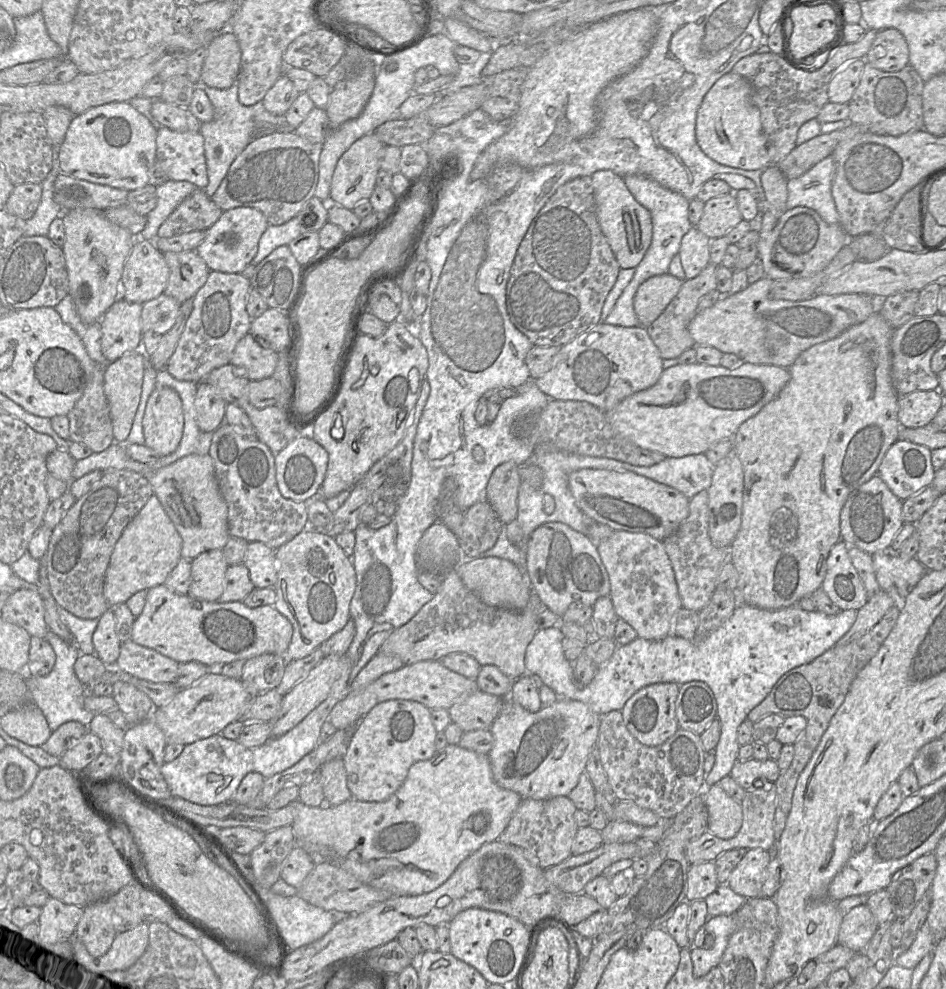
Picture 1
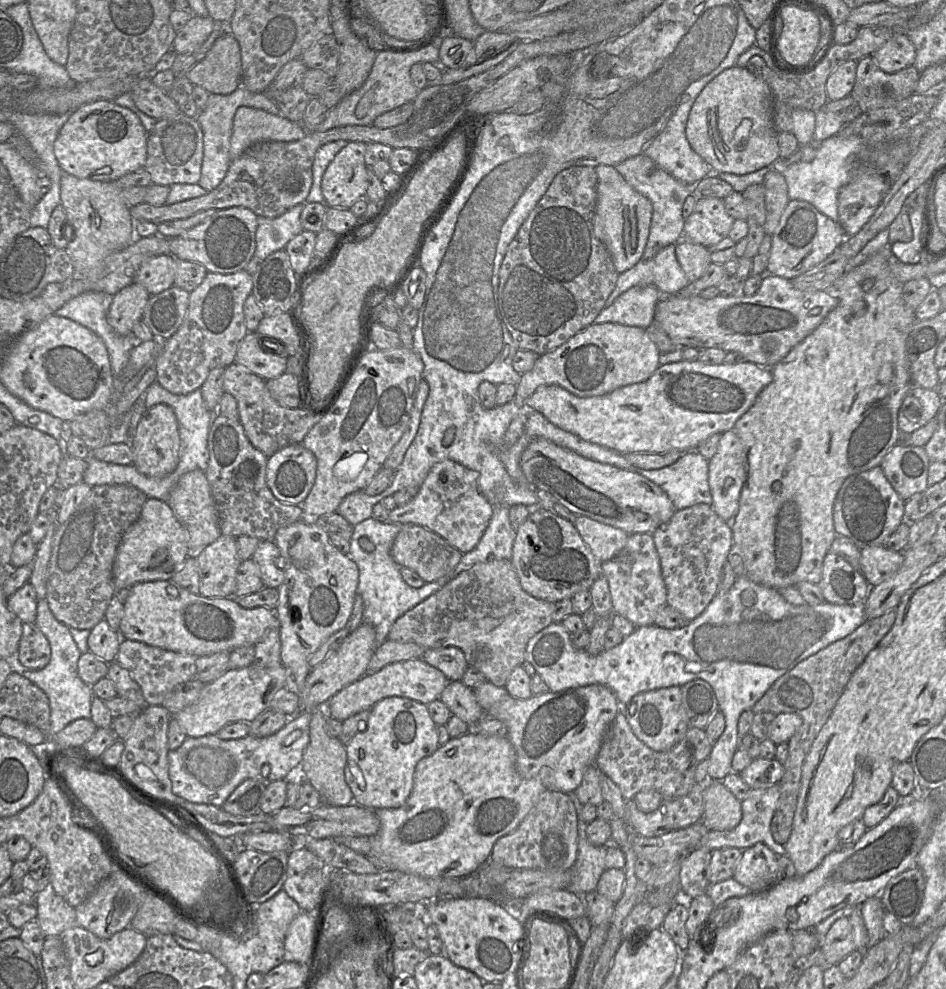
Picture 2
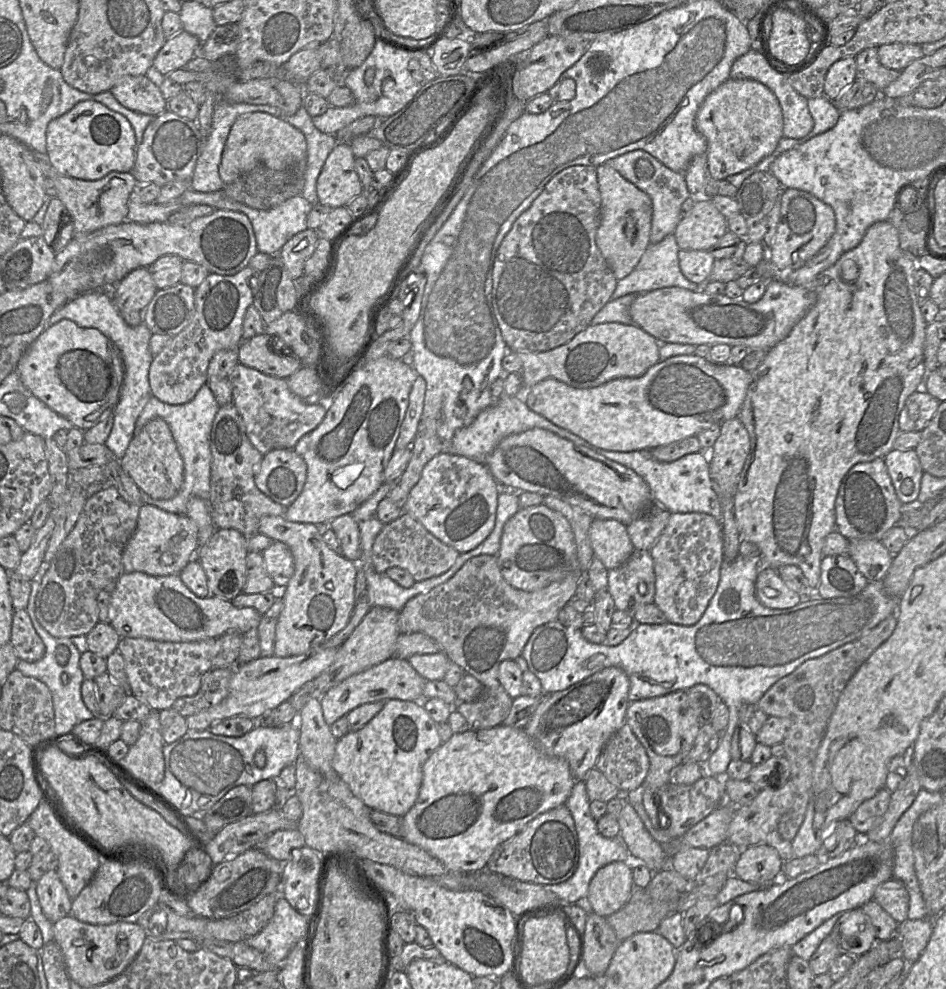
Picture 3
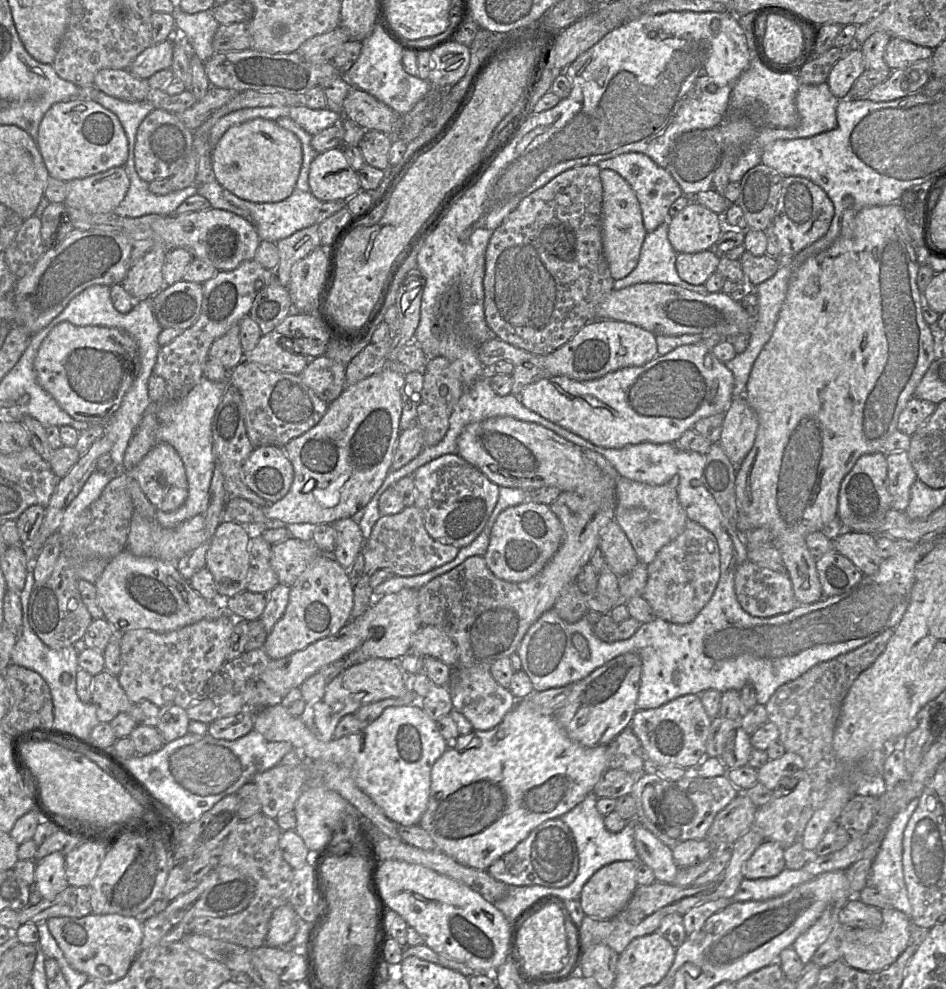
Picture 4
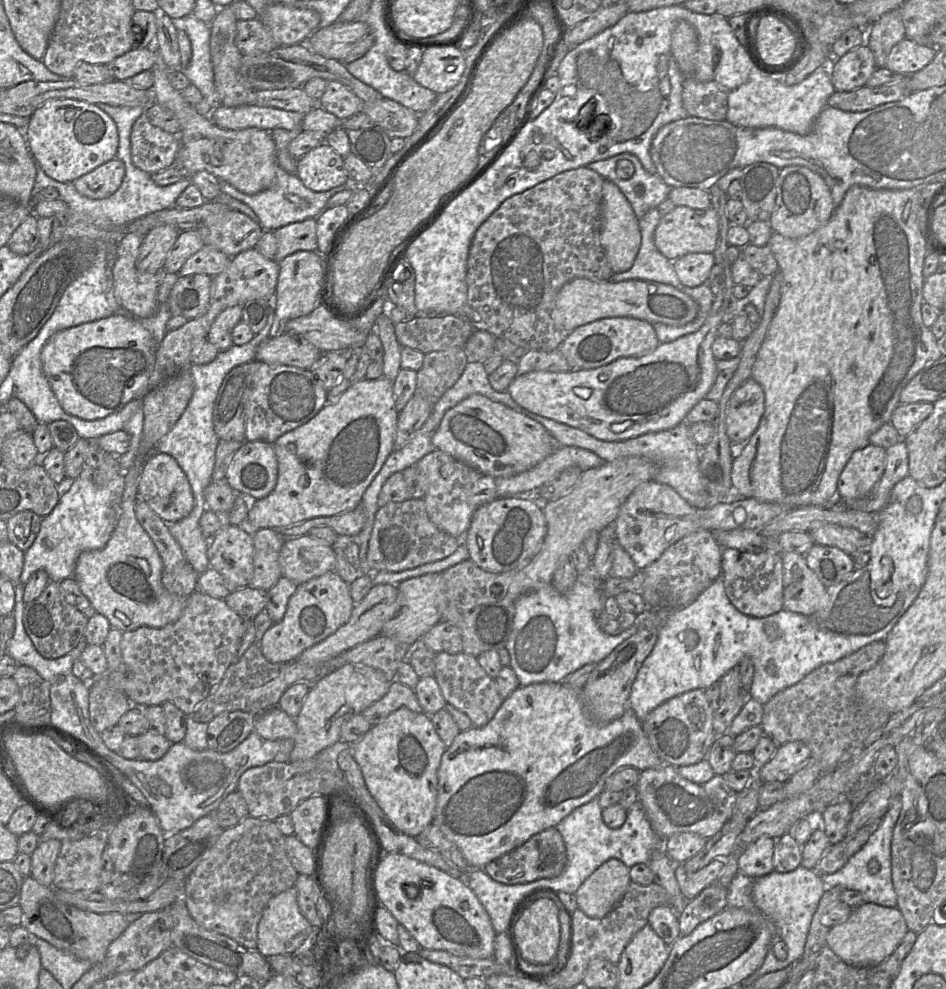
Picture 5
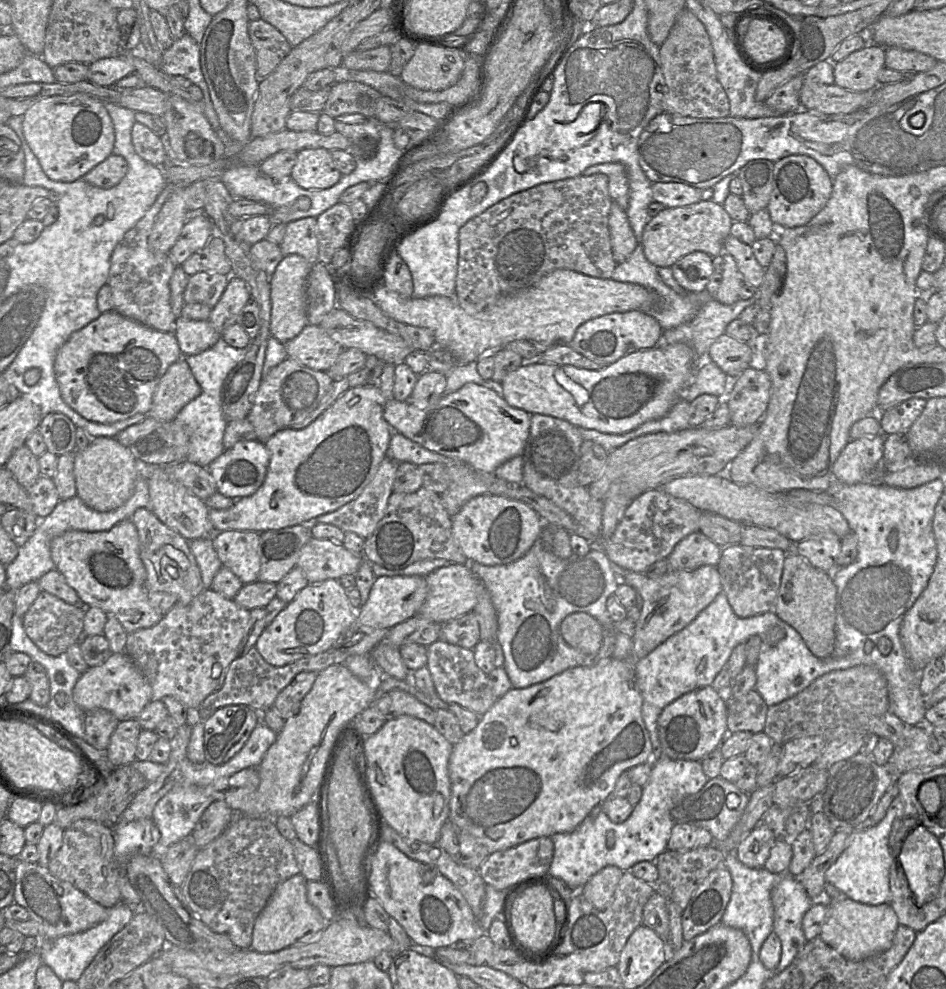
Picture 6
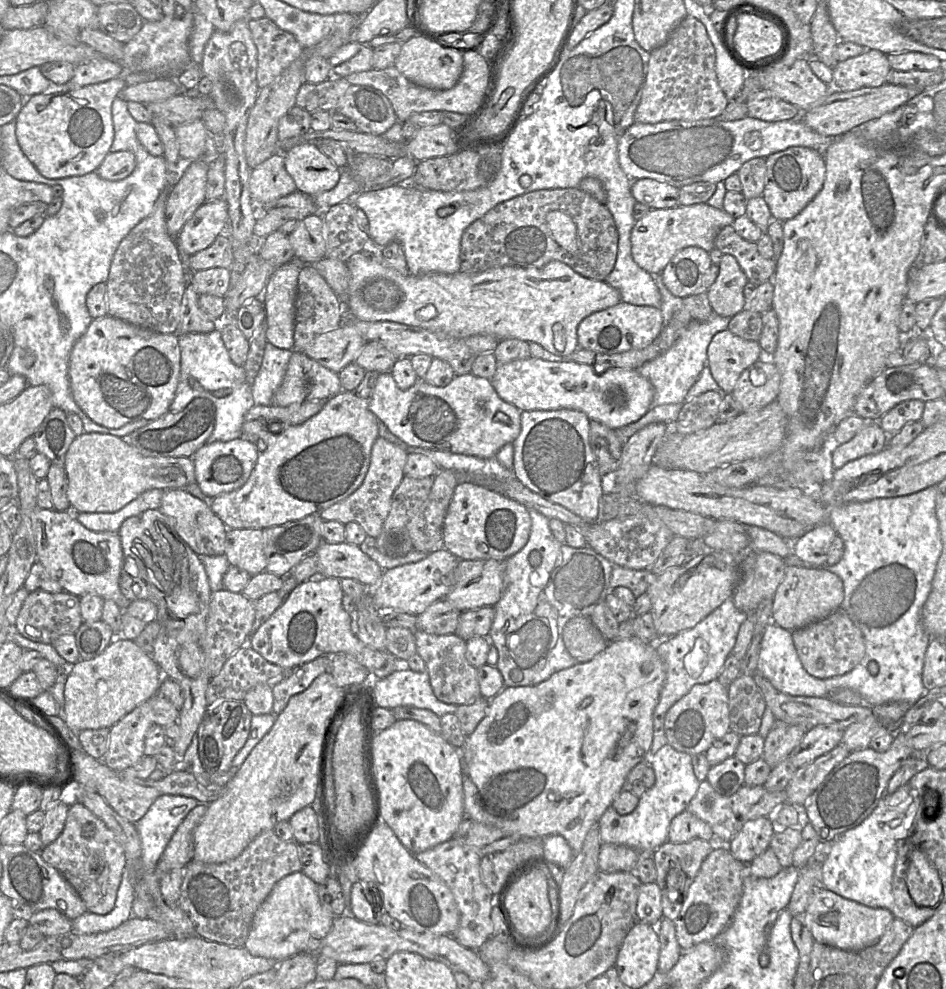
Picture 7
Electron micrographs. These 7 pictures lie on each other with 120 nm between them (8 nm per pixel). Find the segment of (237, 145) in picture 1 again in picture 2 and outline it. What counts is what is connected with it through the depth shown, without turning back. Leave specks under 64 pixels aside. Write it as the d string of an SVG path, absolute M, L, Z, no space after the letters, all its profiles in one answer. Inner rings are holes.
M241 85L228 95L209 94L205 108L196 116L203 133L203 159L198 185L207 192L218 187L230 166L229 147L233 117L239 107L261 109L276 116L283 116L278 107L264 93L250 92Z

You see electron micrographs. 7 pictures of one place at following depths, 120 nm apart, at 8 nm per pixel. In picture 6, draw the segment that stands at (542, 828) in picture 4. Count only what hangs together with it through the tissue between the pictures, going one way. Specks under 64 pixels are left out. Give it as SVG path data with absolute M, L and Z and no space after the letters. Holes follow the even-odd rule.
M542 836L515 847L491 853L478 868L487 885L497 890L522 881L545 877L554 854L551 837Z

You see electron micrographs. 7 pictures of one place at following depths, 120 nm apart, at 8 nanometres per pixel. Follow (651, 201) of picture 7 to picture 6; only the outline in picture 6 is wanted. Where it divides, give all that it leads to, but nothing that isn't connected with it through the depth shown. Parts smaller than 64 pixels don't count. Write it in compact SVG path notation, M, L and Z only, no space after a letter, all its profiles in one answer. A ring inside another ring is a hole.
M658 182L651 185L653 201L661 203L665 208L686 206L701 201L701 189L677 183L677 182Z

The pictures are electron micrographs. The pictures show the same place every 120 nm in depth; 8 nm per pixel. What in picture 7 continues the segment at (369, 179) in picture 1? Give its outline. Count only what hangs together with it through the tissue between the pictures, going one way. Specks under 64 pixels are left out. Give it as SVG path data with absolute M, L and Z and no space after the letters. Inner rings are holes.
M303 143L282 153L285 168L294 180L296 189L314 196L333 189L342 169L320 151L315 143Z

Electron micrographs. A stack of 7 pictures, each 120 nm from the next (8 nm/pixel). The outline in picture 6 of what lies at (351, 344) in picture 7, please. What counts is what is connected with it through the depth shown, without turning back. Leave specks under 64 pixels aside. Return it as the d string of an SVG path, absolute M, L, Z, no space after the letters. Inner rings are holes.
M306 325L301 333L285 343L288 357L293 358L306 367L327 372L335 363L344 348L336 342L323 328L316 325Z

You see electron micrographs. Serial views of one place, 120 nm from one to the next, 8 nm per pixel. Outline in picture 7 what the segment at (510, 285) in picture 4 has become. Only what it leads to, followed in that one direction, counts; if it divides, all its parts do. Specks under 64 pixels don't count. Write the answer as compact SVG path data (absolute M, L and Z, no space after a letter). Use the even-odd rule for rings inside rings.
M579 187L541 189L516 196L496 205L466 228L461 239L460 271L475 274L501 266L542 267L548 262L556 260L565 263L585 278L605 281L614 268L617 251L618 230L611 212L604 204ZM553 210L567 213L576 224L579 238L579 249L576 253L567 252L552 238L545 219L547 213Z

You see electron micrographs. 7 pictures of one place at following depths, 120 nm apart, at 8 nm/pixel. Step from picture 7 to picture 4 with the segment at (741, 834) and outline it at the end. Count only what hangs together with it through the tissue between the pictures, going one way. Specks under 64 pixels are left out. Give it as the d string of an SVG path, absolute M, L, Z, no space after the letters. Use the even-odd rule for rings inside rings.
M764 841L743 863L743 878L757 880L780 874L785 869L784 849L776 842Z

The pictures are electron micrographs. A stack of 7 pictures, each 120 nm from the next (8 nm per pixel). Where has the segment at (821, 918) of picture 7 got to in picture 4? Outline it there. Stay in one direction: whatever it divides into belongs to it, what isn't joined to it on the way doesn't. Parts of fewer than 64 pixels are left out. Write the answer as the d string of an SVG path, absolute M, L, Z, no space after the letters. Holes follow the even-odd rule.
M894 908L882 911L883 923L876 929L849 929L841 943L842 961L848 966L865 971L879 972L893 964L911 944L910 918Z

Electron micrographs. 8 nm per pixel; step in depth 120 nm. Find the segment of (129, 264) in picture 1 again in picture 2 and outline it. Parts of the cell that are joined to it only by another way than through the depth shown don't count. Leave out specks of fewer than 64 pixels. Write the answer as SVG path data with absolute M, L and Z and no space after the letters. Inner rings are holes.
M164 254L145 260L140 265L134 282L141 284L152 296L174 286L175 274L176 259Z

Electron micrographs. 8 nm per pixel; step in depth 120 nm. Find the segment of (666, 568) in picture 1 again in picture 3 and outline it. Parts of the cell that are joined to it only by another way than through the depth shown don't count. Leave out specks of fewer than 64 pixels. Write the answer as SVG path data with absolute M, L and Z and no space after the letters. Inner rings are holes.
M634 549L630 557L620 566L608 570L608 591L618 610L630 612L641 605L654 603L655 573L650 550Z

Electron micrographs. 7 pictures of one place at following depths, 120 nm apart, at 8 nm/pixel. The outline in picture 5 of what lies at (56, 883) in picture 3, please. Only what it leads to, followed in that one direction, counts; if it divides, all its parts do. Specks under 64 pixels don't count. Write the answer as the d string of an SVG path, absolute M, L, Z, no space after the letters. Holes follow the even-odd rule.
M50 839L40 842L31 854L31 876L40 884L53 886L54 868L61 849L61 841Z

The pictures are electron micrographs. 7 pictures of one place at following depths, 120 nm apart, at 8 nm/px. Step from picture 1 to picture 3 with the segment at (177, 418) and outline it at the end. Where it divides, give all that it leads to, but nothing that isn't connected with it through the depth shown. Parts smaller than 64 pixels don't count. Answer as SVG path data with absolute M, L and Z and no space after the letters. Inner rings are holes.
M162 418L152 419L134 435L125 455L119 461L140 490L153 499L173 498L183 483L183 459L168 424Z

